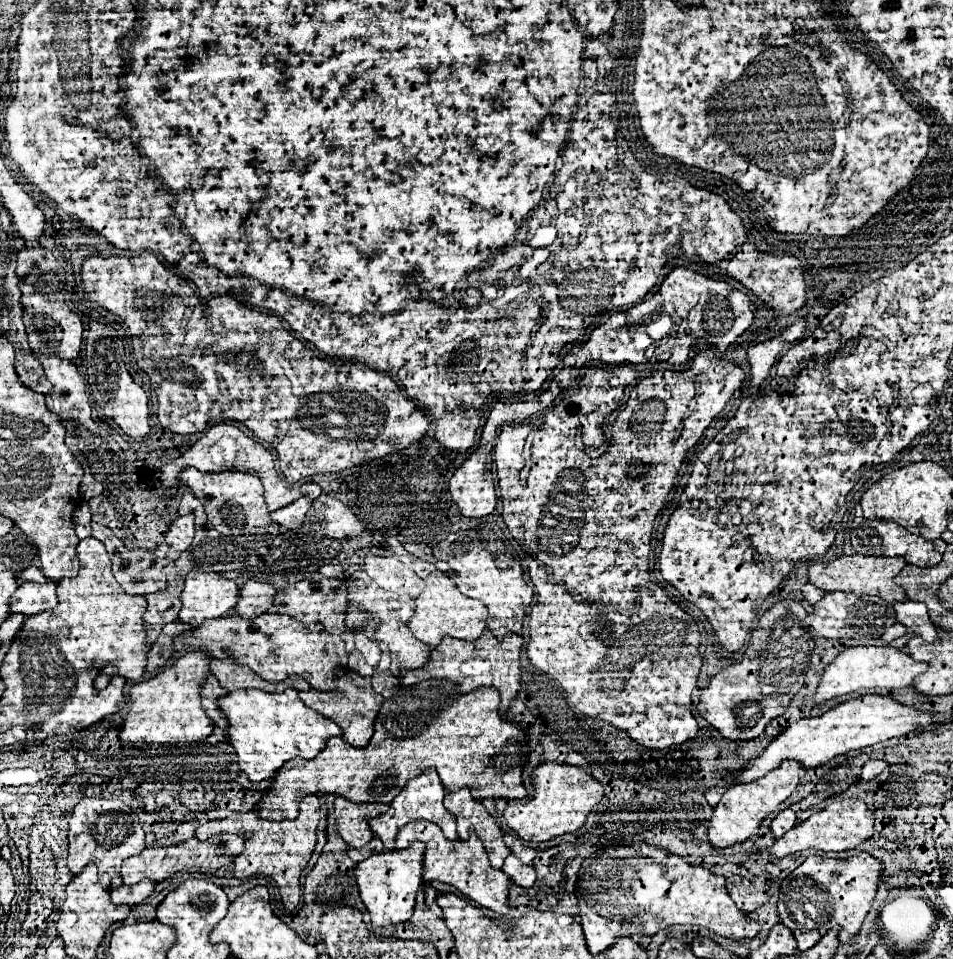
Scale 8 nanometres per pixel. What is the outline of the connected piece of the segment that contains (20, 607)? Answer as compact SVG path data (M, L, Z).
M25 582L15 590L15 594L9 600L11 612L25 614L25 616L35 616L55 606L57 606L55 582L45 582L45 584Z

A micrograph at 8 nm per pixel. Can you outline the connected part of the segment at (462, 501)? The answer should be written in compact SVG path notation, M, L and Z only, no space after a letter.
M473 452L453 474L449 492L463 516L481 518L491 514L497 504L497 494L493 464L487 462L487 456Z

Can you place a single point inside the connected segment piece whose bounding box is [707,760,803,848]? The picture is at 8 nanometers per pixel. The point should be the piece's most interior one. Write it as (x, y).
(743, 807)

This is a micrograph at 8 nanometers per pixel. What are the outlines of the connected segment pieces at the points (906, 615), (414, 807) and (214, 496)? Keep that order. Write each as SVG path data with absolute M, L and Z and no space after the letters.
M905 600L905 602L895 602L895 612L897 620L909 628L911 634L921 636L925 642L935 642L937 640L937 630L927 614L925 604Z
M429 768L429 770L425 770L421 776L409 780L409 782L403 786L403 790L399 792L399 796L389 804L389 810L387 810L385 814L373 818L373 820L369 822L369 826L371 826L371 830L383 840L383 844L385 844L387 850L395 850L395 836L397 836L397 832L399 832L405 824L409 824L409 822L413 822L413 820L429 820L429 822L437 824L437 826L443 830L443 836L445 836L447 840L457 840L459 836L457 836L457 830L455 830L455 818L445 810L445 806L443 806L443 796L445 796L445 788L443 788L437 772Z
M187 468L181 472L181 480L185 486L189 486L193 490L193 494L199 498L199 502L205 506L205 514L209 518L209 522L213 524L213 528L225 536L245 536L249 542L261 546L267 546L267 524L275 524L275 522L267 522L267 504L263 498L263 484L257 476L247 474L247 472L221 472L221 474L203 474L195 468Z

